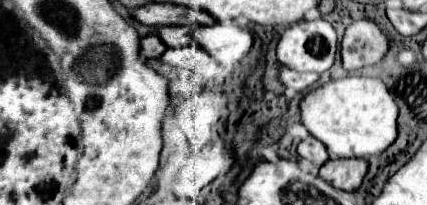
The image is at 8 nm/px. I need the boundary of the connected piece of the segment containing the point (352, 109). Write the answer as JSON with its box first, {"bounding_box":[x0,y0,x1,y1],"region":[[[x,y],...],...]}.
{"bounding_box":[299,76,397,158],"region":[[[345,76],[331,80],[299,102],[301,124],[311,136],[321,140],[331,158],[367,158],[381,154],[397,138],[397,106],[391,92],[379,78]]]}

